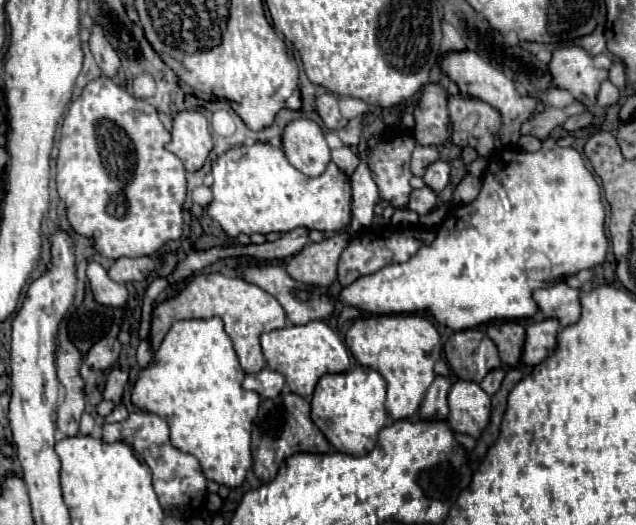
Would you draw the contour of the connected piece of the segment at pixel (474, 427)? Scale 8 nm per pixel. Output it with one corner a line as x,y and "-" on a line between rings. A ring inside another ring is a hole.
455,381
447,395
449,427
457,433
479,437
491,415
489,395
473,381

